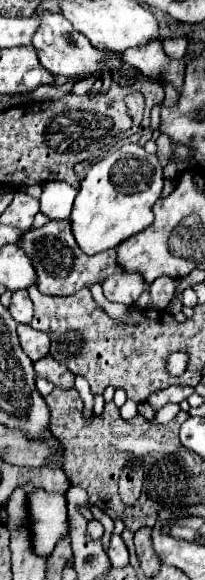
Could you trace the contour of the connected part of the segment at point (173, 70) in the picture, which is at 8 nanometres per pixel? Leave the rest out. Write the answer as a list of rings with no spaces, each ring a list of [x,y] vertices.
[[[160,40],[150,42],[148,46],[142,48],[128,48],[122,54],[122,60],[126,60],[128,64],[140,68],[146,76],[154,76],[160,78],[164,82],[168,82],[170,86],[176,86],[176,90],[180,92],[184,86],[184,62],[170,58]]]

